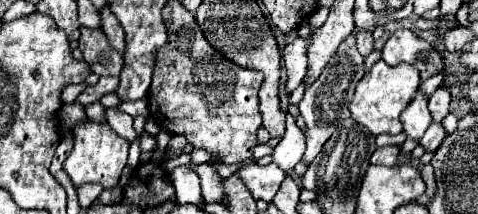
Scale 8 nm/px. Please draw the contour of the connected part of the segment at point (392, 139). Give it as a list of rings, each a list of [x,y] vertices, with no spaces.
[[[404,132],[399,133],[398,135],[388,135],[381,134],[376,137],[376,144],[378,147],[388,146],[388,145],[402,145],[406,140],[406,134]]]

